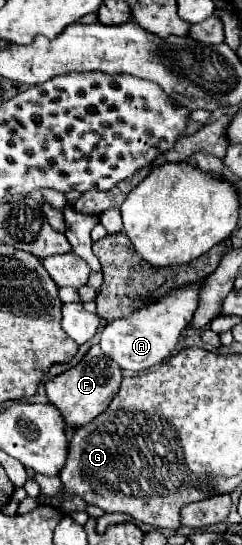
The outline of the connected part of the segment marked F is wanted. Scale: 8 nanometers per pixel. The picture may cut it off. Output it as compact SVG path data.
M95 344L89 348L89 352L83 356L79 364L49 380L45 384L45 390L51 404L61 410L65 424L79 428L107 410L109 402L115 398L119 390L119 384L121 384L121 368L107 354L101 352L99 344Z

